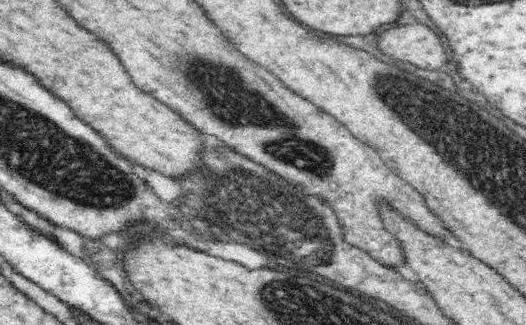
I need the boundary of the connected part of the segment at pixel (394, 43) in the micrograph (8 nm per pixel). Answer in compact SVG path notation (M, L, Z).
M408 24L388 32L380 32L376 50L383 58L414 64L424 70L442 70L448 66L448 52L434 30L422 24Z

